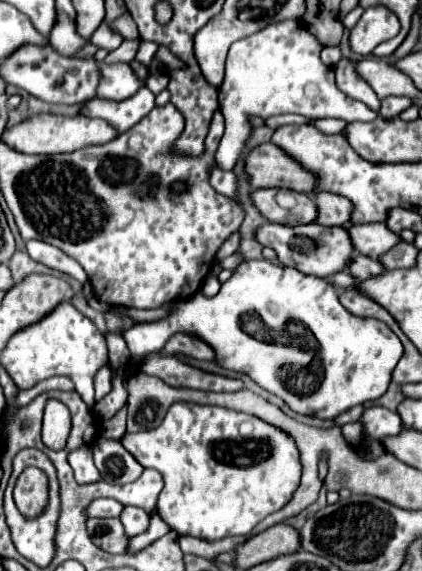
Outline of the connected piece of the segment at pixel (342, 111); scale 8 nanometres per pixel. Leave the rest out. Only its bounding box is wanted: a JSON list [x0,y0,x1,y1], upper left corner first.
[217,20,377,169]

